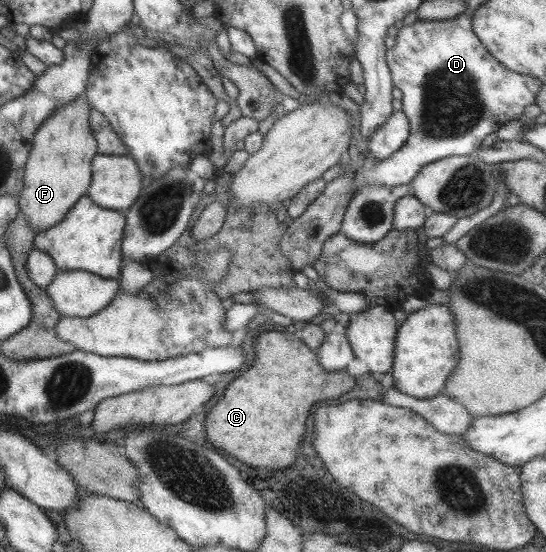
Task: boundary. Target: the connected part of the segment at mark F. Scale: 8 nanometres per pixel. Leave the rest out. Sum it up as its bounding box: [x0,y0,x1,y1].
[18,96,97,234]

